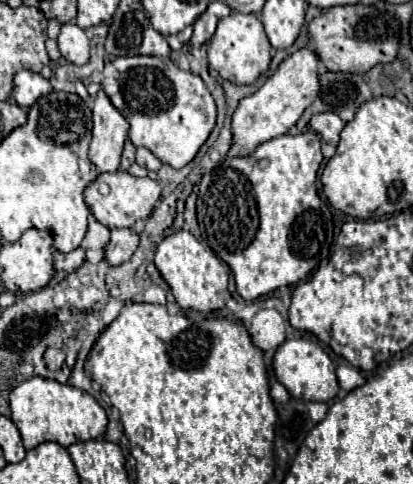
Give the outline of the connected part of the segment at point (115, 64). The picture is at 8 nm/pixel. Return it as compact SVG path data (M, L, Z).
M118 56L106 62L102 70L102 90L120 112L124 110L124 118L130 124L128 138L134 146L148 148L156 158L172 168L182 168L198 154L200 146L210 136L214 122L216 122L216 104L206 88L204 80L192 72L184 72L172 64L172 60L158 58L158 56Z

